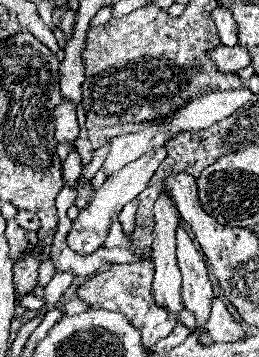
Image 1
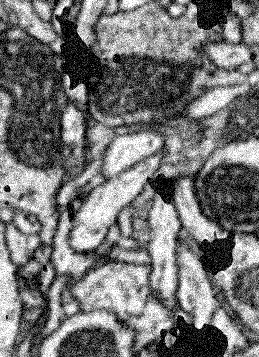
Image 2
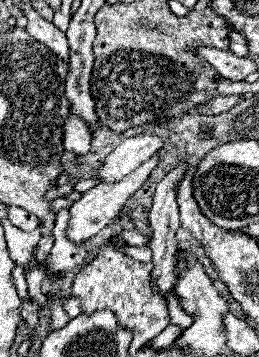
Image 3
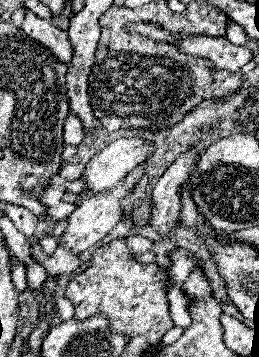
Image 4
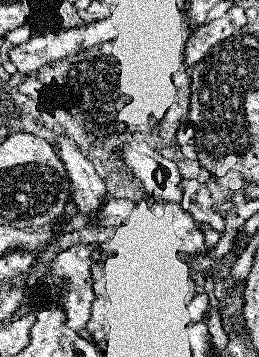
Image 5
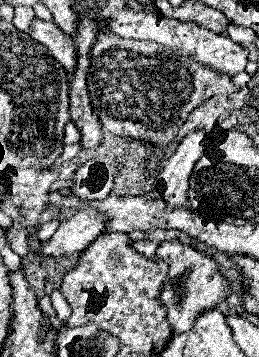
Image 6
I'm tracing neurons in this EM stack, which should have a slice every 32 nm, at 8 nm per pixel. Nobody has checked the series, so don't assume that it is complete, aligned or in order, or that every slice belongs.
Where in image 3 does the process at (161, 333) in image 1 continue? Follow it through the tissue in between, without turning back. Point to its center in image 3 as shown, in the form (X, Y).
(127, 288)

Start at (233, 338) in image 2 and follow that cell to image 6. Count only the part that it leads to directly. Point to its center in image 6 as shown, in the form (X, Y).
(256, 343)

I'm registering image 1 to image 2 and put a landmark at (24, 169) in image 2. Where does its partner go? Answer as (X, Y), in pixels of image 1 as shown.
(20, 168)

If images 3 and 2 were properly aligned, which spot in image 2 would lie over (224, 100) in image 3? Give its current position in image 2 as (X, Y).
(221, 94)

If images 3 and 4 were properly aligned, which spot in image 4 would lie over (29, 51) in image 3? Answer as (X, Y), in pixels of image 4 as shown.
(25, 48)

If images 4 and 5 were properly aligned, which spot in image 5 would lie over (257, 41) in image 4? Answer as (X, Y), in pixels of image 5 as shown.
(1, 41)

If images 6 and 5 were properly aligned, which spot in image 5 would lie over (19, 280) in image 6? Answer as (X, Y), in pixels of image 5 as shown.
(239, 280)

